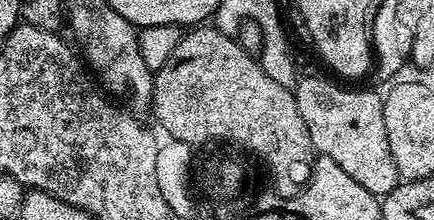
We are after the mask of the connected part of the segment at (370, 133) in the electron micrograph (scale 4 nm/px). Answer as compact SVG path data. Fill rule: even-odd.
M301 76L294 86L296 102L298 103L298 111L302 111L302 119L306 123L306 131L310 131L310 139L312 140L312 148L319 156L334 159L334 163L338 163L338 167L342 167L342 171L346 171L346 175L350 175L350 179L354 179L354 183L362 183L362 187L366 187L366 191L370 191L378 199L387 197L390 191L394 191L397 185L401 184L398 175L398 167L394 167L394 155L390 155L390 143L386 143L386 119L384 118L384 103L381 94L367 93L364 89L343 89L340 85L335 85L332 81L327 81L324 77L304 77Z

